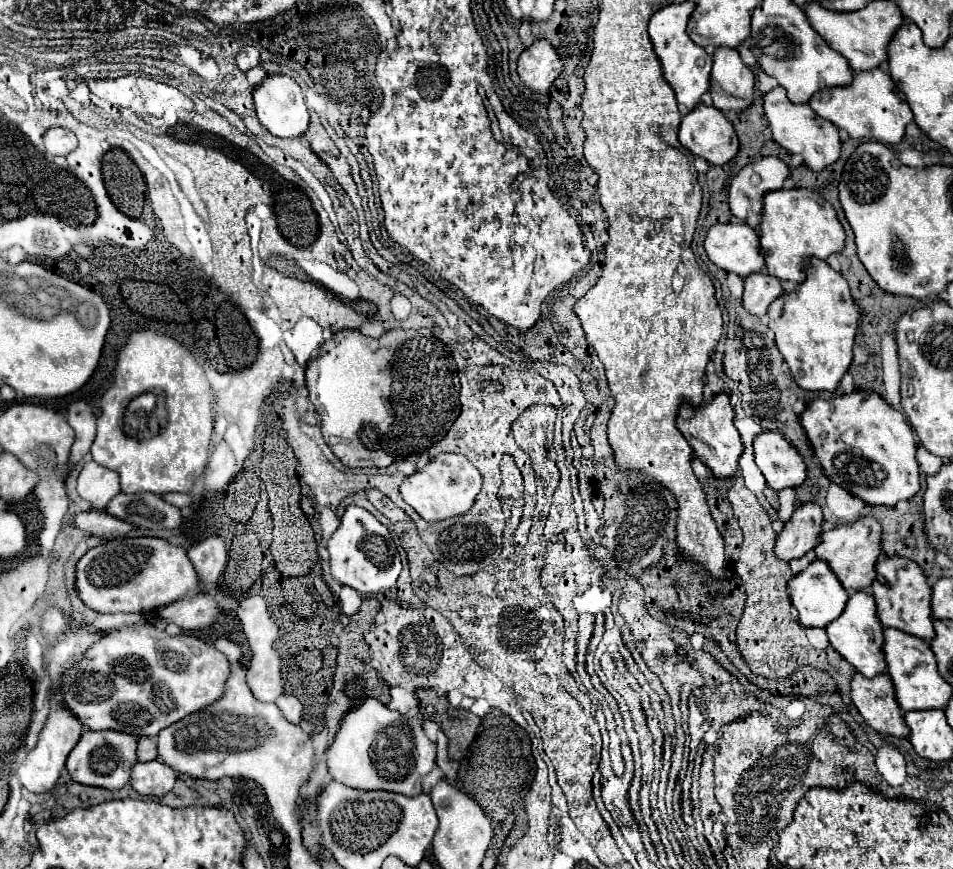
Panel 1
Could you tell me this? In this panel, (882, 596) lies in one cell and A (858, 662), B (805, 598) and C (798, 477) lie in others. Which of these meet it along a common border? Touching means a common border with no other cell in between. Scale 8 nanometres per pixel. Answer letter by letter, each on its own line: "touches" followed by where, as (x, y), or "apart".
A: touches (876, 609)
B: apart
C: apart

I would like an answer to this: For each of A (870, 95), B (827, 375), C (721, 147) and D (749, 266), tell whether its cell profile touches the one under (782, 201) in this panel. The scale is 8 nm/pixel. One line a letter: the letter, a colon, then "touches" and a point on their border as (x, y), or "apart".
A: apart
B: touches (817, 258)
C: apart
D: touches (761, 249)

